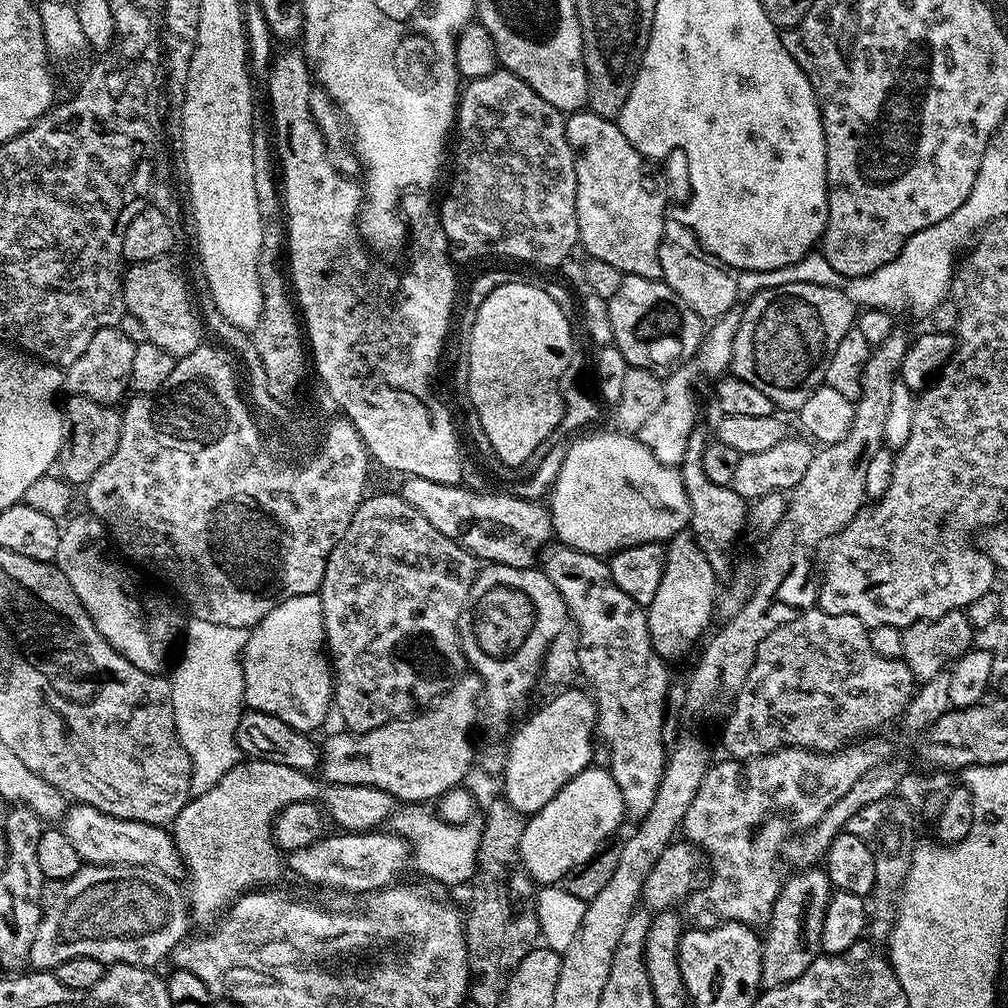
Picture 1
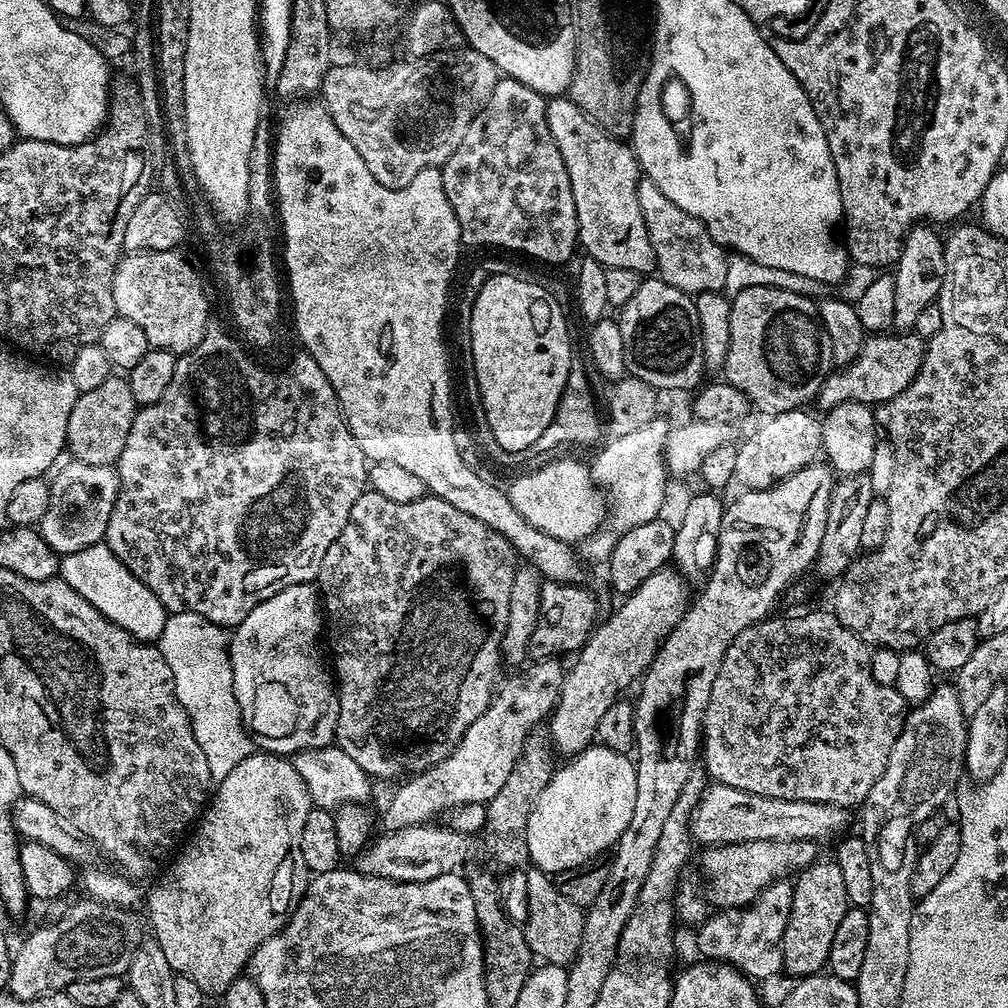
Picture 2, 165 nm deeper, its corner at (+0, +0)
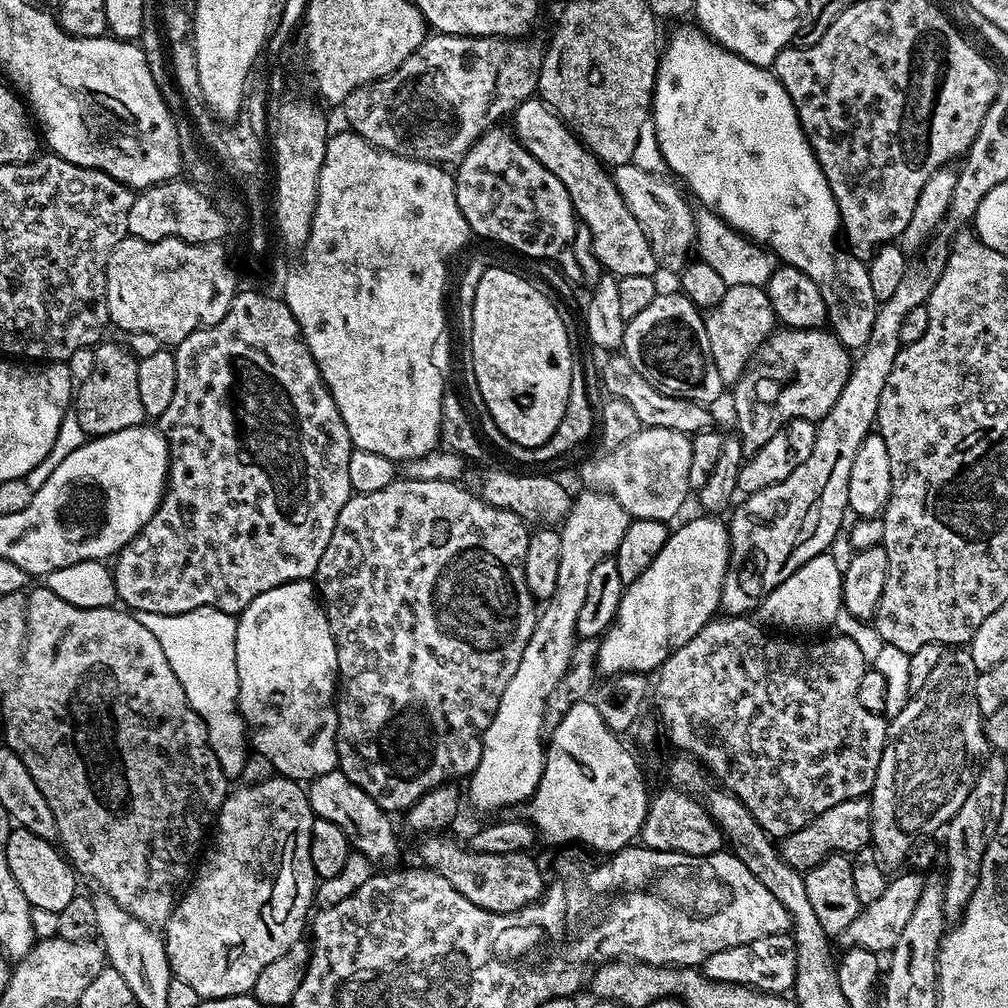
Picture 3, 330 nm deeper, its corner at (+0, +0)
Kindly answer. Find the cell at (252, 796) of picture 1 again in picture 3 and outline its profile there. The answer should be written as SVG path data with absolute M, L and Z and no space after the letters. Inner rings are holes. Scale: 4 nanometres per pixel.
M279 774L257 784L244 784L237 792L229 791L222 802L210 836L212 852L203 853L204 861L202 856L200 869L198 864L187 885L188 893L177 899L176 907L162 926L173 977L187 982L201 1000L249 995L262 970L305 935L310 912L296 908L296 899L300 896L299 882L314 876L310 862L313 819L307 791L297 781Z

